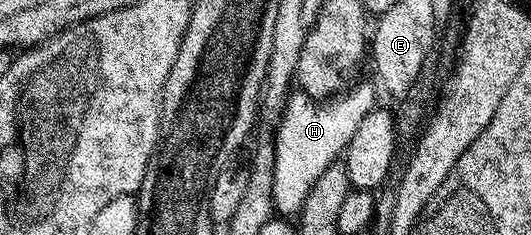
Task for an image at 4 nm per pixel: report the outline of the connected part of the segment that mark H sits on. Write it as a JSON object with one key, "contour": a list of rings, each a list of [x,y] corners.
{"contour":[[[359,80],[346,92],[320,102],[302,92],[292,93],[288,97],[287,105],[278,119],[279,131],[273,137],[275,167],[271,200],[276,215],[298,215],[317,176],[321,176],[325,168],[340,161],[349,140],[353,140],[353,132],[357,132],[357,124],[361,124],[361,120],[365,120],[365,116],[376,109],[376,87],[372,86]]]}

